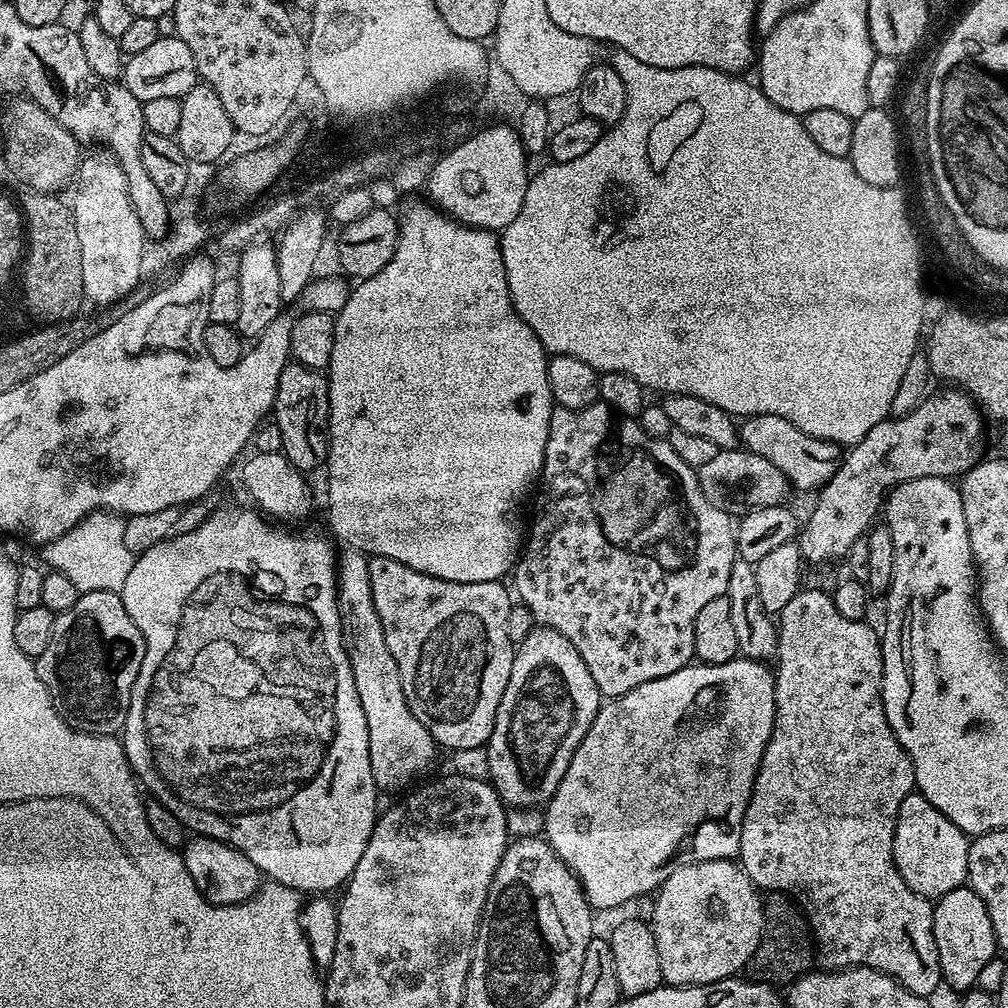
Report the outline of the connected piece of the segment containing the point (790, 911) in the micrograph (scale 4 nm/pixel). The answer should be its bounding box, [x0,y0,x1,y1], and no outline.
[746,892,814,986]

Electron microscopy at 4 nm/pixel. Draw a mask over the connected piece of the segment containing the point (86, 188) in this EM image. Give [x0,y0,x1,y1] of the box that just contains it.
[70,150,146,308]

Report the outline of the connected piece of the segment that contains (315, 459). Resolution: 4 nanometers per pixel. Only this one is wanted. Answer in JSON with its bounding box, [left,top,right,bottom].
[274,362,328,474]

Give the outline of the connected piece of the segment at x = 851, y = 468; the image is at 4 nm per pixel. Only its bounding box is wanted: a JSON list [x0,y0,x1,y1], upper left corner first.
[799,386,985,563]

